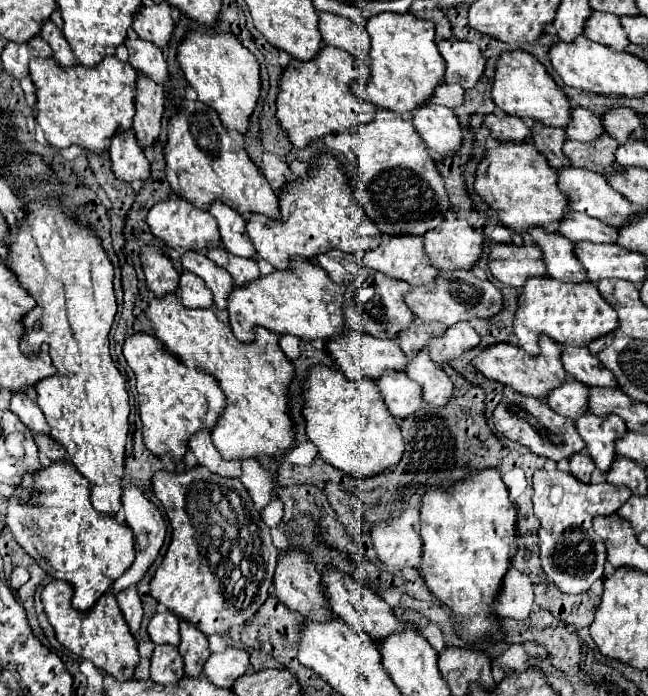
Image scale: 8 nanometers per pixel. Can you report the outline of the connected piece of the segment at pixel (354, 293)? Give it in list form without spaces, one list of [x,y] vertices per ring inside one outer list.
[[[338,248],[318,254],[316,262],[328,272],[328,278],[332,282],[346,288],[344,290],[344,316],[350,328],[370,332],[372,336],[378,336],[378,338],[394,338],[402,328],[406,328],[406,324],[410,324],[410,320],[414,320],[414,314],[410,312],[410,308],[406,306],[402,298],[410,288],[408,282],[384,276],[378,270],[370,270],[354,254],[342,252]]]

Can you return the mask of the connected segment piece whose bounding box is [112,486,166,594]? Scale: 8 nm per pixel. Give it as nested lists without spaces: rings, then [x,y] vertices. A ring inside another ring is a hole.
[[[128,486],[126,490],[124,490],[124,496],[122,496],[122,504],[124,504],[124,510],[126,510],[126,522],[128,522],[128,526],[132,528],[132,532],[134,532],[134,546],[136,546],[136,560],[134,560],[134,564],[114,582],[114,592],[118,594],[118,592],[122,592],[122,590],[126,590],[126,588],[130,588],[130,586],[136,586],[144,576],[146,576],[146,572],[148,572],[148,568],[152,566],[152,562],[156,560],[156,556],[160,554],[160,548],[162,548],[162,544],[164,544],[164,538],[166,538],[166,522],[164,522],[164,518],[162,518],[162,514],[160,514],[160,510],[158,510],[158,506],[154,504],[154,502],[150,502],[136,486]]]

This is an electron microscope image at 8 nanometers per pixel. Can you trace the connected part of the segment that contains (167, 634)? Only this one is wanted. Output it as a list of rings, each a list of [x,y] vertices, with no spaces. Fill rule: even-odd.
[[[158,610],[148,624],[148,634],[150,634],[154,644],[174,644],[174,646],[178,646],[178,642],[180,642],[178,624],[180,624],[180,618],[174,612]]]

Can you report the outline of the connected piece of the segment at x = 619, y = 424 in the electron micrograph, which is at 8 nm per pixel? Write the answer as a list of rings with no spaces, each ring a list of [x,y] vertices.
[[[584,412],[576,422],[576,430],[586,442],[586,450],[596,462],[596,466],[606,472],[610,468],[610,460],[614,460],[614,440],[626,430],[624,420],[618,414],[598,416],[592,412]]]

